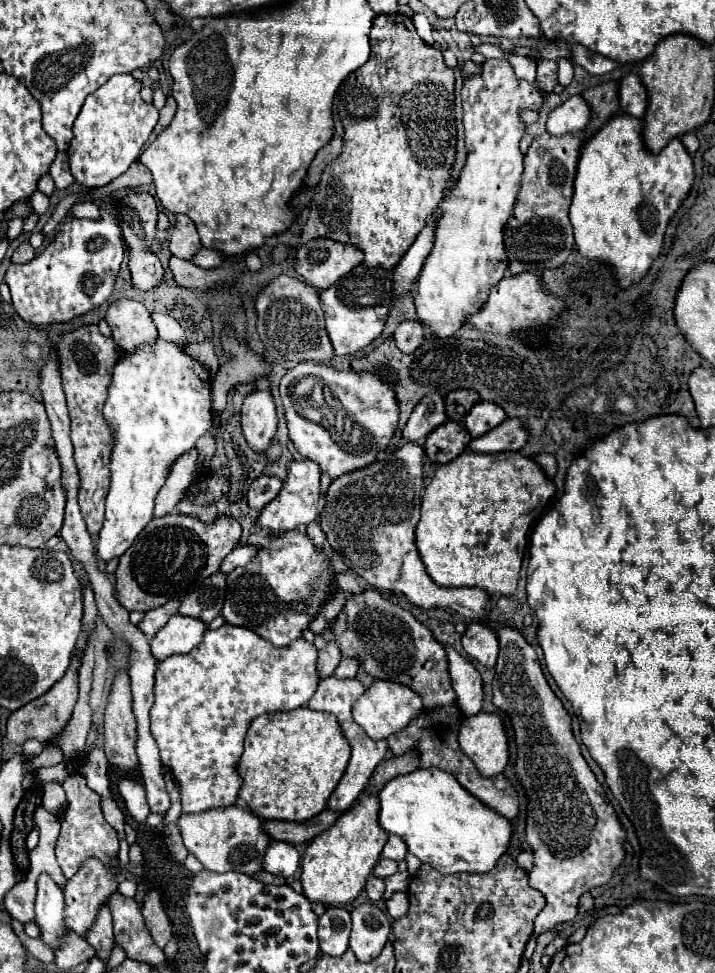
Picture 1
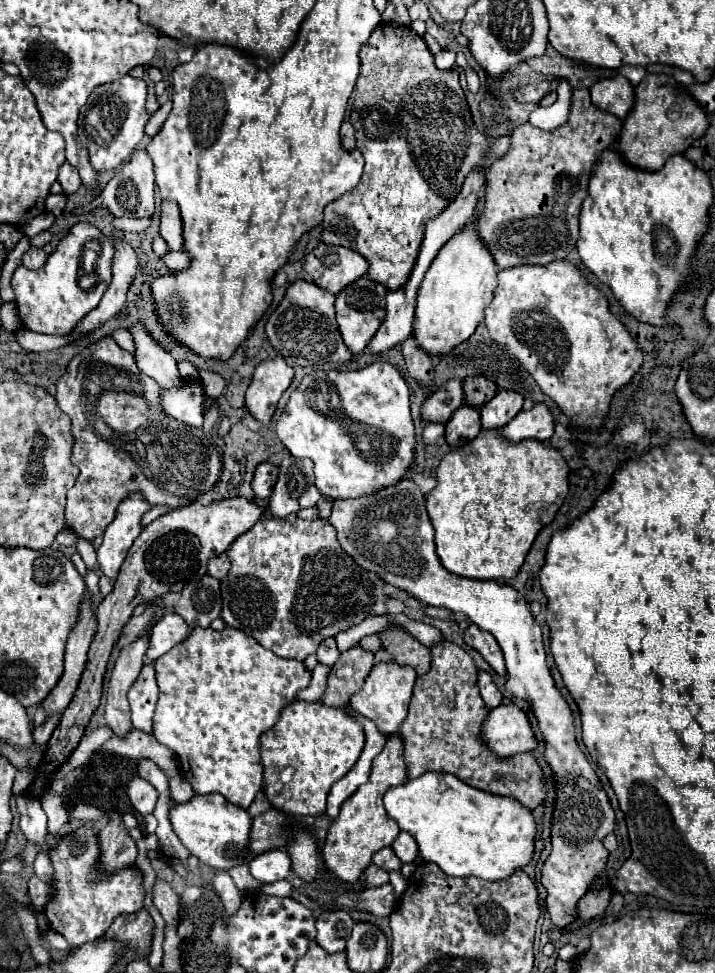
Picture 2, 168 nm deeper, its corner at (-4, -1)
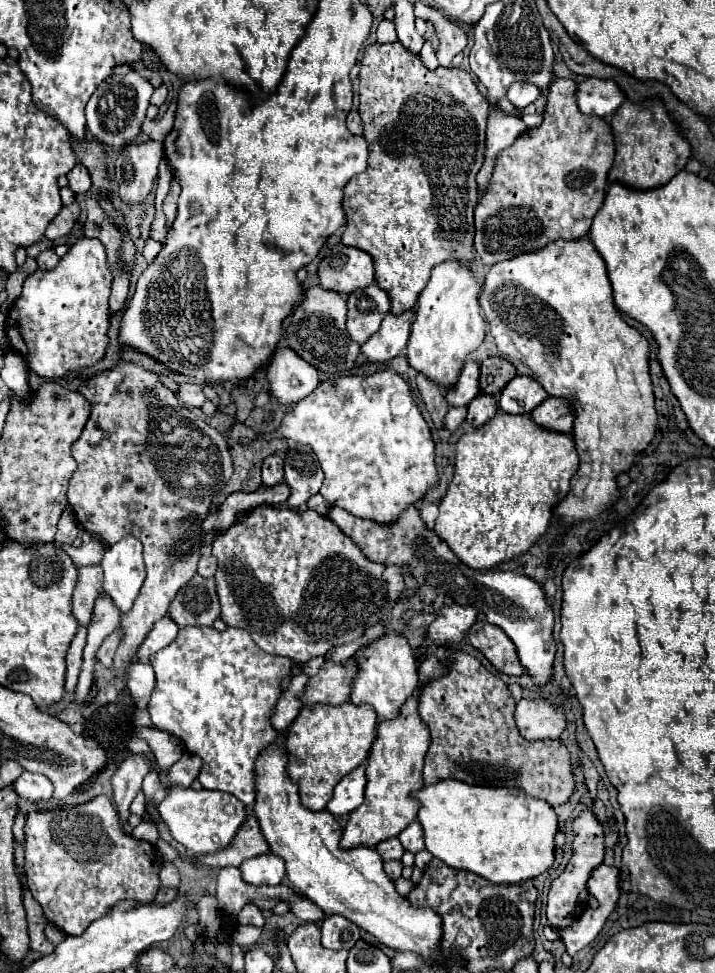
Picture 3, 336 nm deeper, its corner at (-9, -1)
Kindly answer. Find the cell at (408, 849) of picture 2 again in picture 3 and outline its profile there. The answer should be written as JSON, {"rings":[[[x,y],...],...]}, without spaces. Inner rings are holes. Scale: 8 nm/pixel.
{"rings":[[[411,822],[401,834],[399,834],[399,840],[403,844],[403,848],[411,854],[417,854],[425,848],[425,842],[423,842],[423,830],[421,826],[417,826],[417,822]]]}

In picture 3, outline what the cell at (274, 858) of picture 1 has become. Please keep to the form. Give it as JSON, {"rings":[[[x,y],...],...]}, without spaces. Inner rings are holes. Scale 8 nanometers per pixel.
{"rings":[[[265,854],[245,860],[239,870],[243,874],[243,880],[253,886],[277,886],[285,876],[285,860],[281,860],[277,854]]]}

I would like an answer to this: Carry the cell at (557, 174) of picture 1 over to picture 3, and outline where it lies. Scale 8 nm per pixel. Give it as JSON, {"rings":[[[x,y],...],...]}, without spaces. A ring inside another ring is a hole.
{"rings":[[[553,80],[547,100],[543,124],[525,130],[513,146],[497,156],[489,190],[475,208],[475,252],[487,266],[535,252],[557,240],[585,238],[595,214],[603,206],[605,190],[609,186],[609,170],[615,158],[615,142],[609,122],[601,116],[581,114],[577,106],[577,84],[573,80]]]}

